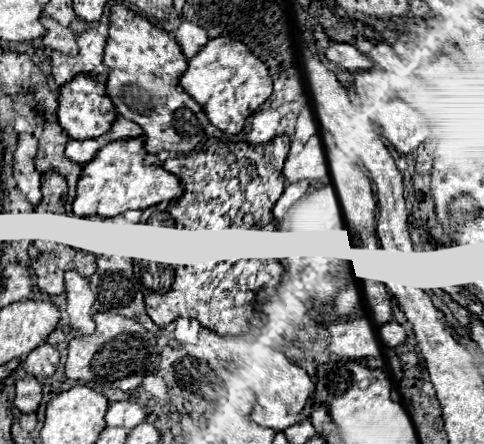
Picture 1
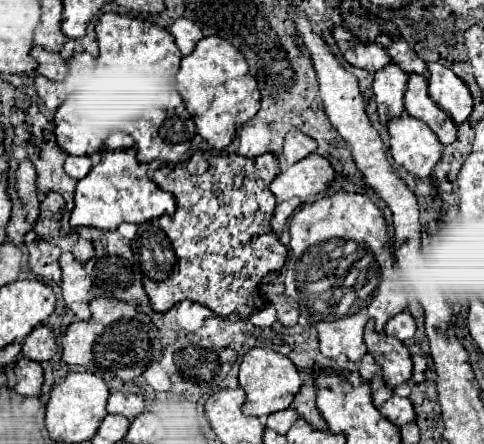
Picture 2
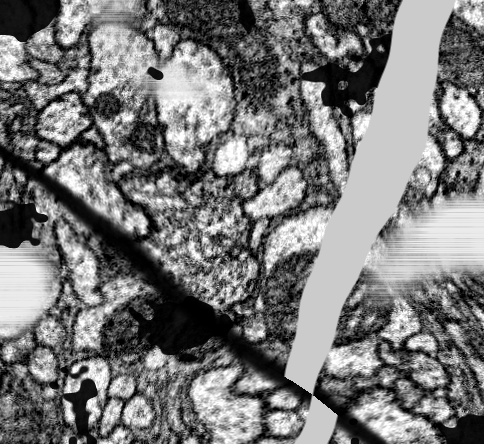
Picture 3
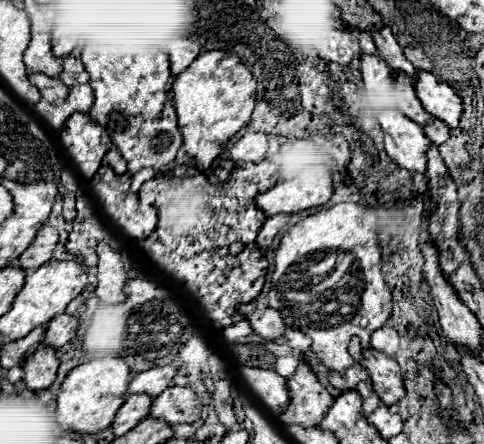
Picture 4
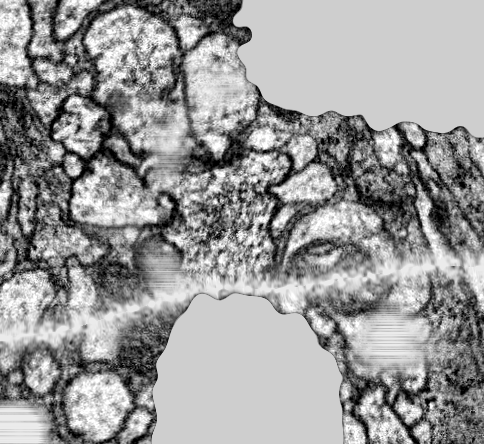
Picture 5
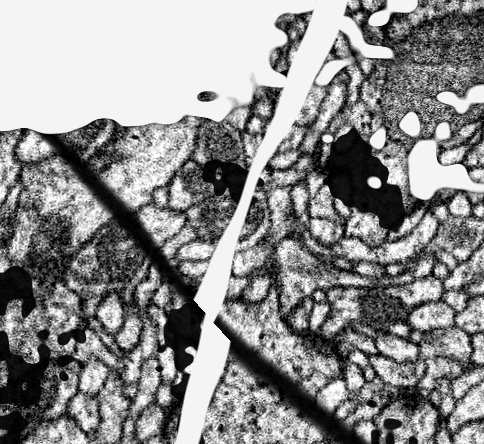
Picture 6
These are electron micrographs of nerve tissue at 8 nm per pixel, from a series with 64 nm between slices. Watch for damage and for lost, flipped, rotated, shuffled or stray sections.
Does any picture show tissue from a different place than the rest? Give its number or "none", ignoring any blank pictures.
6

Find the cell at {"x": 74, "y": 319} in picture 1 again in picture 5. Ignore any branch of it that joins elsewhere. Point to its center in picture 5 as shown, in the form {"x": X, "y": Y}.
{"x": 83, "y": 295}

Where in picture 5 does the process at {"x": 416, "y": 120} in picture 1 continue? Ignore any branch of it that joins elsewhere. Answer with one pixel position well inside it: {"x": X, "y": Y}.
{"x": 388, "y": 140}

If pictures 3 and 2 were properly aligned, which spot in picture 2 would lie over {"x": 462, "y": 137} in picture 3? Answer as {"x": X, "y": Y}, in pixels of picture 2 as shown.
{"x": 451, "y": 121}

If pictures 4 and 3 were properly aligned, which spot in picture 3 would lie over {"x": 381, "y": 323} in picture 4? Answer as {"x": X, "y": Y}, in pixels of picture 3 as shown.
{"x": 418, "y": 331}

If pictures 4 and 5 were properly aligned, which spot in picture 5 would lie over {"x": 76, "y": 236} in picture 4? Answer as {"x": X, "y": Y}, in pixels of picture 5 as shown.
{"x": 36, "y": 246}

